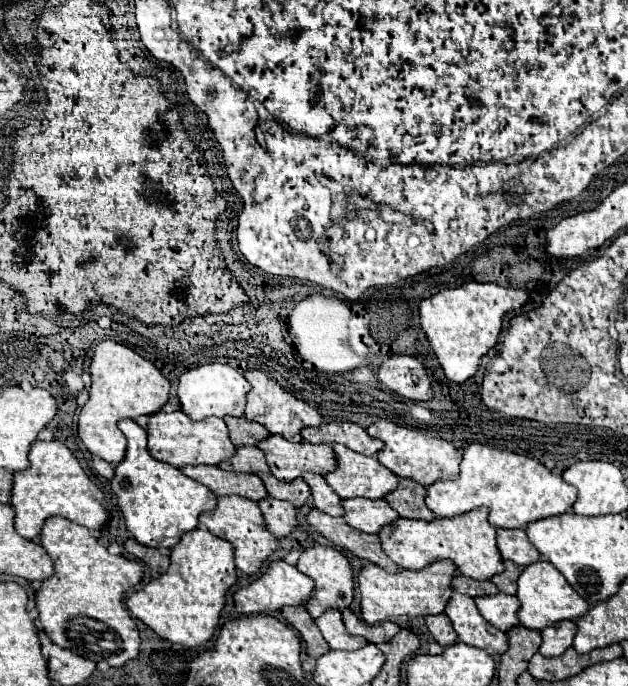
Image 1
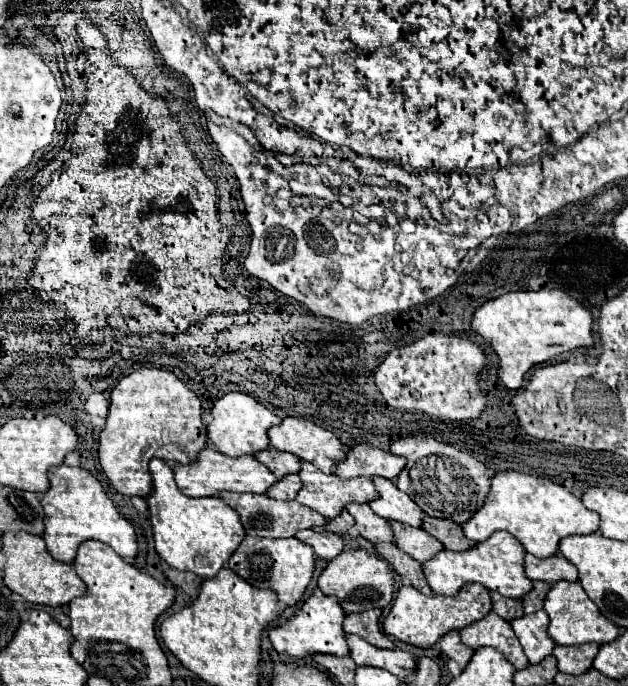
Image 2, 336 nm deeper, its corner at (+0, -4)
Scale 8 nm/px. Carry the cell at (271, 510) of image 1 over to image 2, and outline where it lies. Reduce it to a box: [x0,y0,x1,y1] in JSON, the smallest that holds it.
[296,530,344,562]

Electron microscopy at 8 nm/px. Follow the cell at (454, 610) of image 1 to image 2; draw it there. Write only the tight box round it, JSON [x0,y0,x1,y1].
[460,612,530,670]

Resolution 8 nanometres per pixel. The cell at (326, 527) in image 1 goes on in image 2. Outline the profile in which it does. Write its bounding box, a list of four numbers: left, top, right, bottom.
[376,544,434,596]

